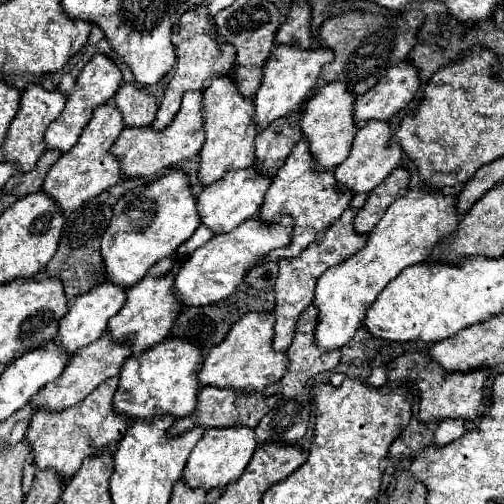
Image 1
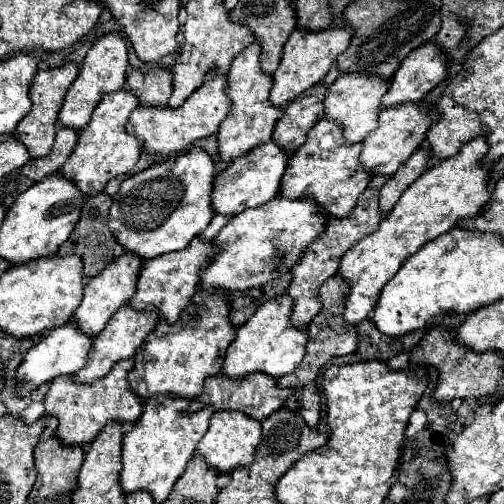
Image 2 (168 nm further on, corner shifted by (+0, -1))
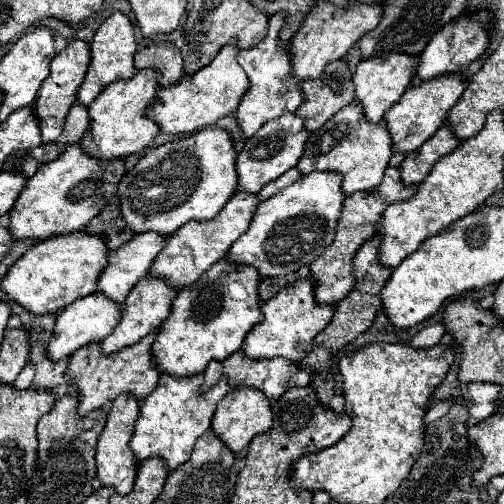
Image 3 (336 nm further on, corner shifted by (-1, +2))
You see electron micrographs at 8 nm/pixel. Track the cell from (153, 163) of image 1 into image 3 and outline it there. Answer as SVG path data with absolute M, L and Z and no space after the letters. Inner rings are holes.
M233 42L225 44L209 66L197 70L193 76L183 76L183 80L171 88L159 88L145 116L153 120L163 134L171 136L195 134L201 128L213 126L217 120L229 116L249 88L249 80L235 58L237 52L239 48Z

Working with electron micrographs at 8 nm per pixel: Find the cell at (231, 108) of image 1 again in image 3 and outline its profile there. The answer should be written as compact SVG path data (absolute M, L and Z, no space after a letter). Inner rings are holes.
M281 14L271 16L267 36L253 48L241 50L237 54L237 62L239 62L239 66L245 68L245 74L249 78L249 90L243 94L243 100L239 102L239 106L235 110L237 126L243 132L243 138L251 138L265 122L275 120L285 112L295 112L303 102L299 82L291 74L289 52L277 46L277 34L279 34L281 26L283 26L283 16Z

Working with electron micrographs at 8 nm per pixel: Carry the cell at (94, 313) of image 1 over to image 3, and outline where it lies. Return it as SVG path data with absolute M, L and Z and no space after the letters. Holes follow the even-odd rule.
M143 232L135 234L127 244L123 244L123 248L111 252L109 262L97 280L97 294L121 304L137 280L149 272L149 266L163 244L163 236L155 236L155 232Z

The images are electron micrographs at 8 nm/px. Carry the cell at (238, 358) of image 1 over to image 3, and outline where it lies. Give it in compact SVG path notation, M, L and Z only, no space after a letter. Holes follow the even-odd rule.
M311 278L299 280L293 286L283 288L279 294L275 294L267 304L261 306L263 320L247 332L247 338L243 340L243 354L249 358L285 358L289 362L301 362L305 354L311 350L313 338L331 322L333 318L333 306L321 306L313 300L313 284Z

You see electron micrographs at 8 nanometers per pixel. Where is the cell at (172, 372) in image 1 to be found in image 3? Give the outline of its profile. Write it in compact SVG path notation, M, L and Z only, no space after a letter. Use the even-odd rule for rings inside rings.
M225 260L215 262L199 280L177 292L171 314L159 326L151 346L153 366L173 378L191 378L203 374L211 360L225 360L237 352L247 332L263 320L261 300L257 296L259 276L251 266L233 266Z

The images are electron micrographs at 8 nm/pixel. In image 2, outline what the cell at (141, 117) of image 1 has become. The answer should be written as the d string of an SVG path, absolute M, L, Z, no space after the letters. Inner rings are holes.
M166 67L130 69L126 89L138 93L142 105L166 105L172 95L172 73Z

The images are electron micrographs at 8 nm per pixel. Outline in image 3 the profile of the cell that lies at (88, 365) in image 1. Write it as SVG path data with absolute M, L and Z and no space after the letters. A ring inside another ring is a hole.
M151 276L141 278L133 286L133 290L129 292L127 300L121 306L121 320L119 320L119 324L113 328L113 332L105 340L99 342L101 352L105 356L111 356L113 352L119 352L121 348L131 346L131 344L139 342L141 338L145 338L147 334L155 332L155 328L169 316L171 302L173 302L175 296L177 296L177 292L171 290L171 288L167 288L167 284L163 280L151 280Z

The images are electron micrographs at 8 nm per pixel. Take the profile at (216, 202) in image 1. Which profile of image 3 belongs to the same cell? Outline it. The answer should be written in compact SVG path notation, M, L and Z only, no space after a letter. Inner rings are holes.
M283 114L279 120L271 120L263 124L253 138L245 142L245 148L237 156L237 188L235 192L247 192L257 194L265 184L279 178L289 168L295 168L307 140L309 132L303 126L303 120L297 114Z

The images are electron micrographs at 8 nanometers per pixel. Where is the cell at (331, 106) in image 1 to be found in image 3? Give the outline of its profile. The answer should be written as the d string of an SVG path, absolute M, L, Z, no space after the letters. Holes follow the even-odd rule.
M387 54L375 60L361 60L355 68L353 82L355 82L355 102L363 106L363 114L369 122L377 124L381 122L385 110L393 106L399 96L409 88L411 74L417 70L417 58L405 56L405 54Z

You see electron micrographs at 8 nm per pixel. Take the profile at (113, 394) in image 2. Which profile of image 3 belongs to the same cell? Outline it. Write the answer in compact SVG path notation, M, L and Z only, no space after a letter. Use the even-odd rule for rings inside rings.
M155 334L145 336L133 346L127 346L111 356L103 356L99 350L99 344L89 344L81 350L77 350L69 358L69 366L65 372L65 378L69 378L77 388L79 398L79 416L89 416L95 410L101 410L107 402L115 400L119 394L131 394L137 400L147 398L159 380L159 372L151 364L151 344L155 340Z

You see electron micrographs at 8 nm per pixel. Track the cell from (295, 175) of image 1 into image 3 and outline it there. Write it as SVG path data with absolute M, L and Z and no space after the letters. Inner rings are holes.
M353 102L341 108L331 120L327 120L327 124L323 124L323 128L309 136L297 170L301 174L311 174L315 170L339 172L343 176L341 190L345 196L351 196L361 190L373 190L383 180L383 172L391 156L391 136L385 128L385 122L369 124L363 118L363 108Z

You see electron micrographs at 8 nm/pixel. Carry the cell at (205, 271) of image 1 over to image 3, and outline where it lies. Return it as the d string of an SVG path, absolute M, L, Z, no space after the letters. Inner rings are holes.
M311 172L301 176L295 184L257 206L249 230L235 240L225 260L229 264L253 266L259 278L283 276L311 264L333 242L343 200L341 176L337 172Z

